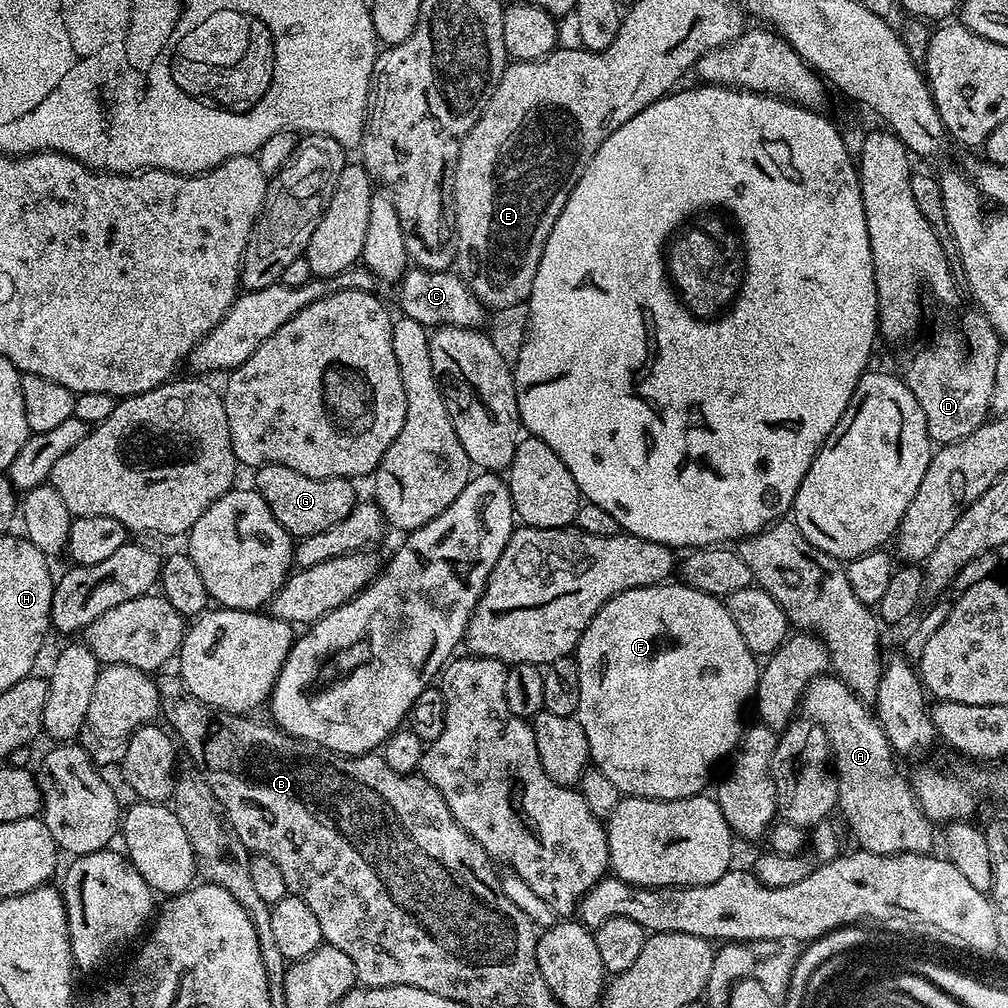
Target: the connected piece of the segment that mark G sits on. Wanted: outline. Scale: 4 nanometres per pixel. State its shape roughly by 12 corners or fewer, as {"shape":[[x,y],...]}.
{"shape":[[255,469],[255,492],[289,536],[342,522],[358,503],[348,478]]}

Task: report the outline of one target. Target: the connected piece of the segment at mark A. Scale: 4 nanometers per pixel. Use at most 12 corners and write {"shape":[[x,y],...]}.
{"shape":[[835,675],[802,712],[828,739],[861,849],[931,853],[933,821],[873,709]]}

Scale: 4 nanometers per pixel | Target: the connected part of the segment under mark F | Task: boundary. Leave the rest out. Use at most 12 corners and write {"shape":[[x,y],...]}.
{"shape":[[625,590],[575,717],[624,796],[701,795],[760,677],[721,597]]}

